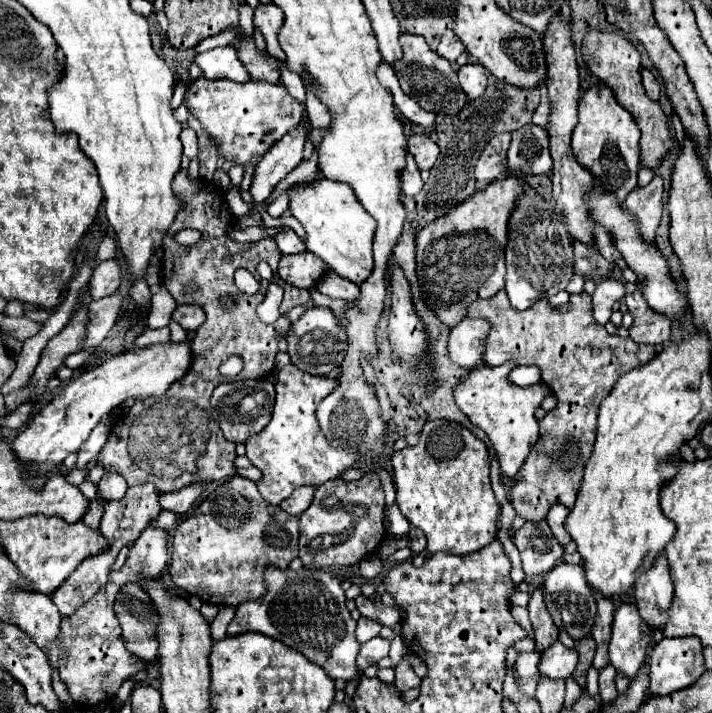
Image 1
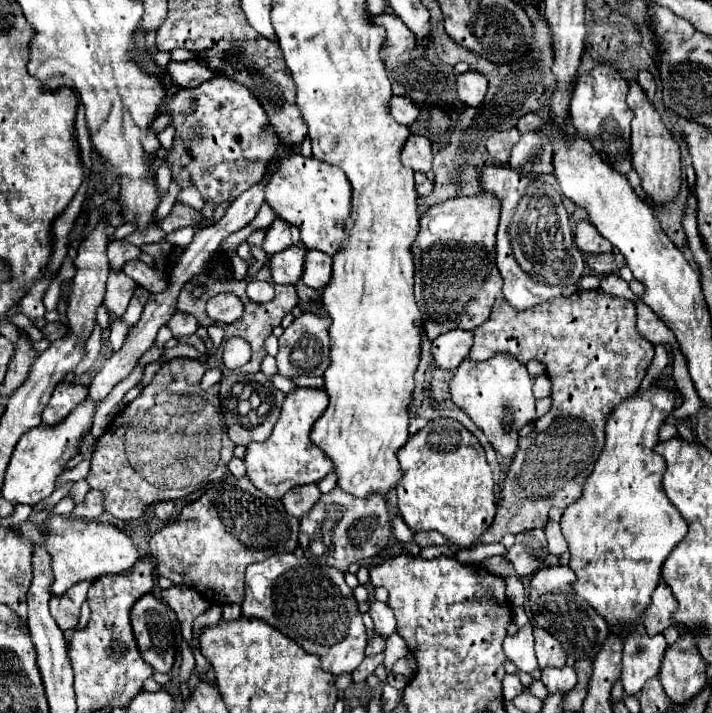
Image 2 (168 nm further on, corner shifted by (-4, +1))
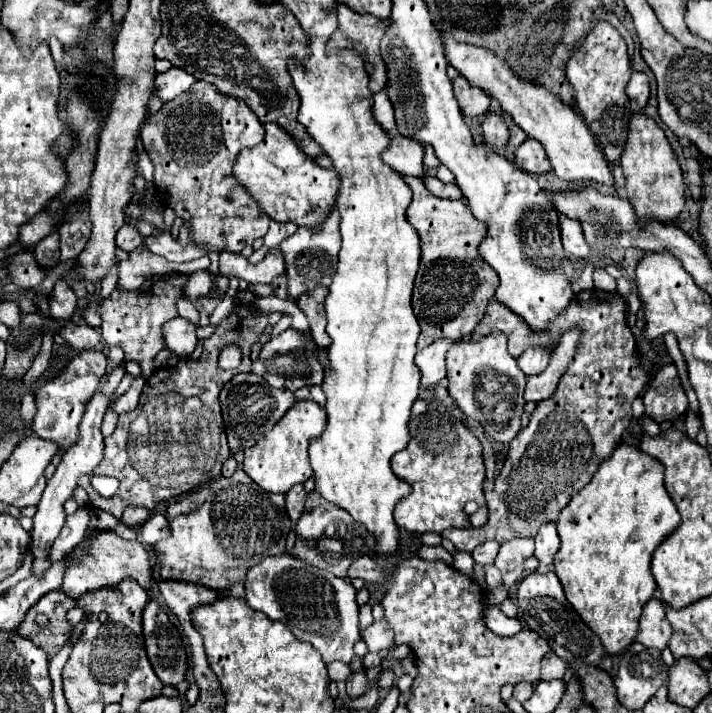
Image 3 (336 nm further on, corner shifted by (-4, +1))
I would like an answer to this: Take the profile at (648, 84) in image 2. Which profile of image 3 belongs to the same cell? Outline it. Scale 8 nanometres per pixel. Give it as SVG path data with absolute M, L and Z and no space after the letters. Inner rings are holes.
M633 72L631 80L627 82L627 96L631 102L635 102L639 108L645 108L649 100L649 80L643 72Z

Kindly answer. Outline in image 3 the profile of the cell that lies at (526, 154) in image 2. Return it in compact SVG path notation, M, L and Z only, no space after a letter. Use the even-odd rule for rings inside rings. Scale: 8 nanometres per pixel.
M527 138L517 150L515 150L515 164L525 170L527 174L545 174L551 170L551 162L543 150L543 146L537 140Z

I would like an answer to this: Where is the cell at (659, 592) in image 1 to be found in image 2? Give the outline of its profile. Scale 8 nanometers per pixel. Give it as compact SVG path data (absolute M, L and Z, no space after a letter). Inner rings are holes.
M661 580L651 596L651 604L647 606L641 618L647 628L647 634L653 636L653 634L663 632L667 626L671 626L673 610L677 610L677 600L673 598L673 592L669 590L669 586L665 586L665 582Z

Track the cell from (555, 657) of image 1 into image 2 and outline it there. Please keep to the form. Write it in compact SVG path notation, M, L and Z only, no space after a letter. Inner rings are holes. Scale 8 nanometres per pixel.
M571 666L545 668L541 680L549 692L569 692L577 684L577 672Z

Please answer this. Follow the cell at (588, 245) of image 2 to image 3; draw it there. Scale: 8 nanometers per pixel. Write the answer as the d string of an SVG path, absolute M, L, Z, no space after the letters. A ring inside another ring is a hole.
M561 216L561 242L563 242L563 250L567 258L585 258L589 252L589 246L583 238L583 230L579 226L577 220L569 220L565 216Z

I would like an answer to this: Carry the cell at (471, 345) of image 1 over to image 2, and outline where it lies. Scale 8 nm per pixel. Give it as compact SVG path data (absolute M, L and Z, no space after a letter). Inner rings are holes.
M449 330L433 340L433 356L437 366L443 370L455 370L473 346L473 332L469 330Z

